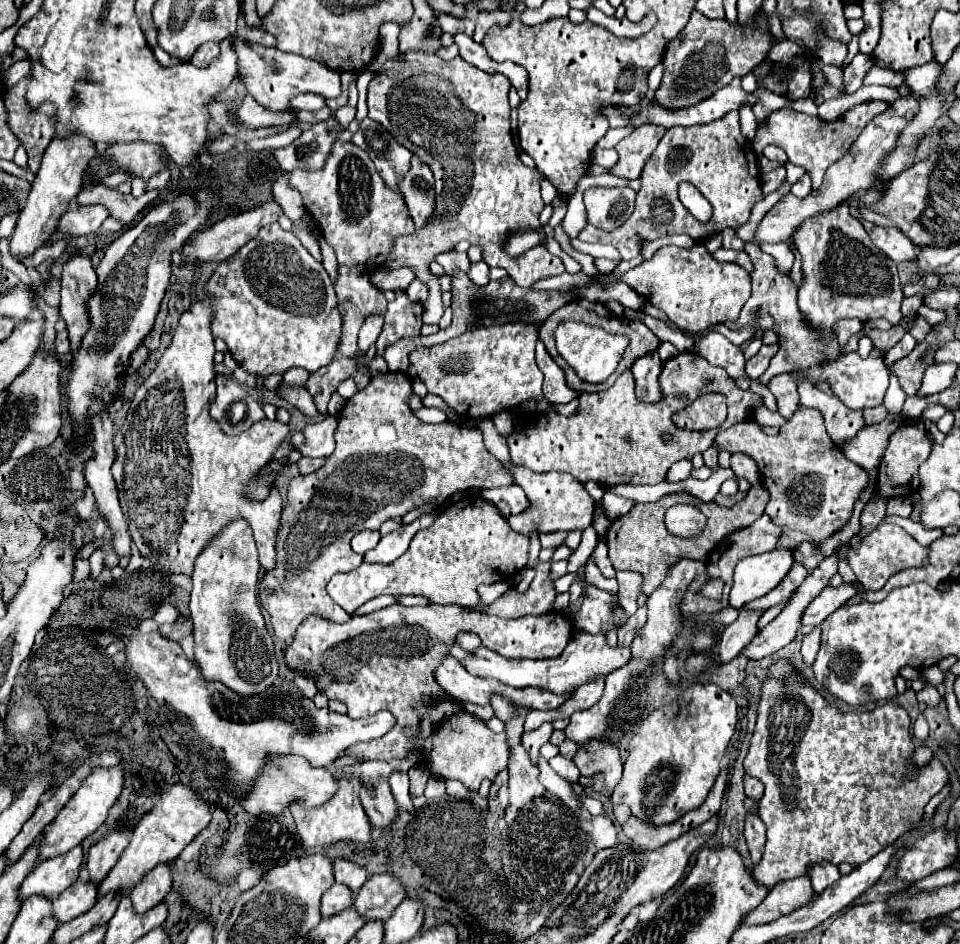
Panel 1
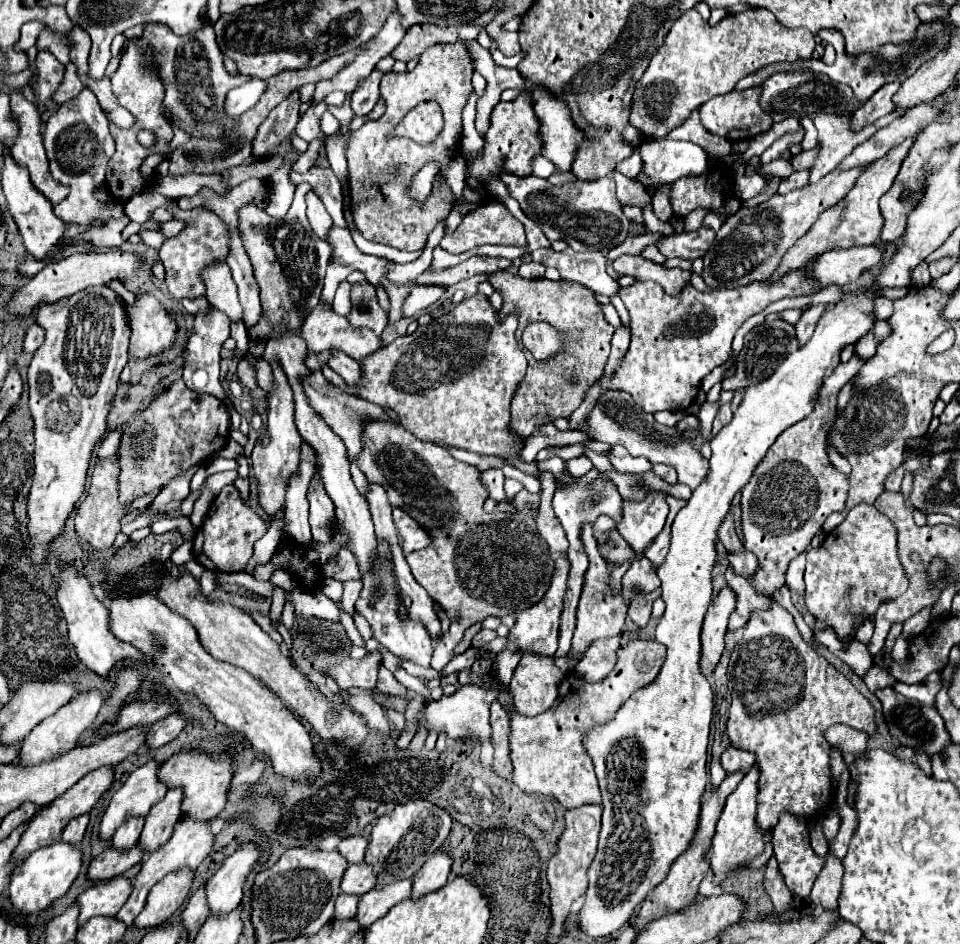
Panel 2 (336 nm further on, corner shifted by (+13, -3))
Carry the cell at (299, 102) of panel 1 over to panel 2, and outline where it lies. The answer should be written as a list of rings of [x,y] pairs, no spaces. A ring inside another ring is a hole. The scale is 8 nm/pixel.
[[[250,79],[246,85],[236,87],[228,93],[226,113],[232,117],[240,117],[248,109],[252,109],[264,93],[266,93],[266,81],[264,79]]]

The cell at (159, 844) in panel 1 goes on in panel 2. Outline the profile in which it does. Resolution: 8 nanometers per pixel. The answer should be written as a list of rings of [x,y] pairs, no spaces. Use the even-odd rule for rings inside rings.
[[[182,751],[182,753],[172,755],[158,769],[158,779],[168,789],[182,789],[182,793],[184,793],[182,815],[184,817],[198,819],[198,821],[210,821],[224,809],[228,785],[232,779],[232,763],[230,763],[230,759],[210,757],[206,753],[184,753]]]

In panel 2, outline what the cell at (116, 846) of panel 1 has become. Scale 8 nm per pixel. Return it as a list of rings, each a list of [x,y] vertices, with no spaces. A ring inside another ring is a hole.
[[[154,761],[144,763],[126,779],[126,783],[118,791],[114,791],[100,823],[102,841],[110,841],[126,819],[146,817],[152,805],[156,805],[166,795],[168,789],[164,789],[156,781],[156,769],[158,765]]]

